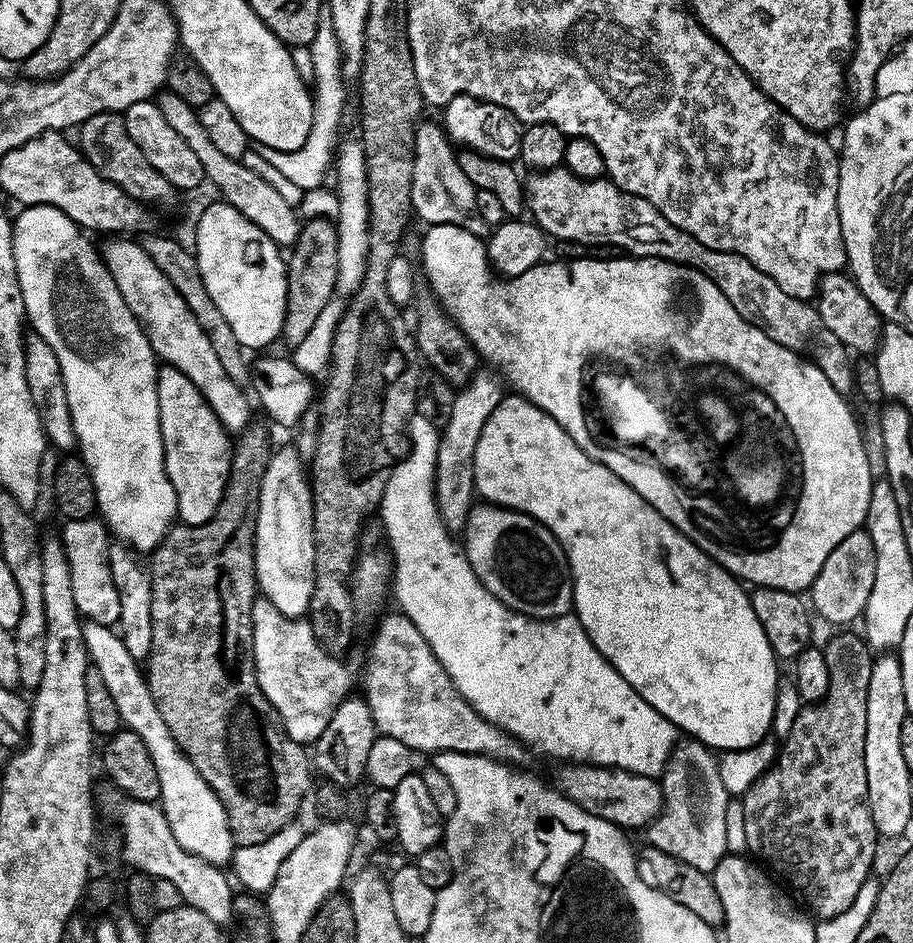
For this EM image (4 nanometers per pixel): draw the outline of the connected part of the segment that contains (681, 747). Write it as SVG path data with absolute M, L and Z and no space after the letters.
M684 738L673 750L663 775L672 776L672 781L663 785L664 805L646 829L647 843L710 874L728 852L726 808L730 797L719 780L719 759L699 740Z

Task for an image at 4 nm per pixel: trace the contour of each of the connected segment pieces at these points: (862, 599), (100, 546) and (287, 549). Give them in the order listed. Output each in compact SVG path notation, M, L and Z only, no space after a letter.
M867 530L846 534L846 538L842 538L834 550L830 550L830 558L822 562L822 570L818 570L814 578L810 589L811 611L828 624L840 624L836 626L851 625L848 624L851 620L859 621L863 617L866 602L870 602L870 590L874 590L875 569L874 542Z
M100 518L86 520L64 520L62 539L66 558L70 562L70 586L74 586L74 602L85 621L116 626L120 623L118 590L114 578L110 578L110 533Z
M289 446L281 452L273 451L268 458L266 474L262 474L262 498L258 498L258 518L256 519L256 537L254 538L254 562L256 563L256 587L259 595L269 600L283 616L300 618L305 615L310 606L310 598L314 594L314 534L312 533L312 489L310 476L306 471L305 461L295 447Z

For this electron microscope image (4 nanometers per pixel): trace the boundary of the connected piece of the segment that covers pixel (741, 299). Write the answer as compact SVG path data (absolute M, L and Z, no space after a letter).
M566 166L536 170L529 176L532 177L529 180L527 177L524 184L526 208L534 223L549 237L557 236L560 240L573 240L576 244L617 244L620 250L635 257L652 256L656 260L669 260L675 264L697 268L702 274L706 274L706 278L710 278L710 282L718 286L718 290L722 290L722 294L726 294L734 310L738 310L738 314L742 314L742 318L749 324L764 331L774 342L778 342L778 346L786 346L790 351L799 352L807 357L811 363L818 366L818 370L822 370L822 374L826 374L834 390L845 394L853 391L854 360L850 355L850 349L834 336L833 331L826 328L825 322L822 322L816 308L809 301L790 298L782 290L782 286L774 282L774 278L762 274L762 270L755 268L746 258L733 252L719 252L702 246L702 242L698 242L693 236L671 224L655 206L646 202L646 198L638 198L622 190L607 178L584 180L580 176L575 176Z

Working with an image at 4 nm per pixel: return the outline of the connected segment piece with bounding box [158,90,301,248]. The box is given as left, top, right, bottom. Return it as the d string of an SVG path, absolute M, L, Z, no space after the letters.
M169 90L161 91L159 96L161 114L166 118L166 122L170 122L170 126L174 126L174 130L178 130L178 134L182 134L182 142L186 142L190 150L194 150L198 162L202 162L205 181L209 185L212 183L224 195L221 196L223 203L234 206L234 210L250 218L254 226L263 230L280 247L288 248L295 244L301 226L297 211L288 206L277 190L256 173L255 167L248 165L247 168L240 160L226 158L226 154L222 154L222 150L218 150L214 142L210 142L210 136L202 126L197 109L192 108L178 94Z

